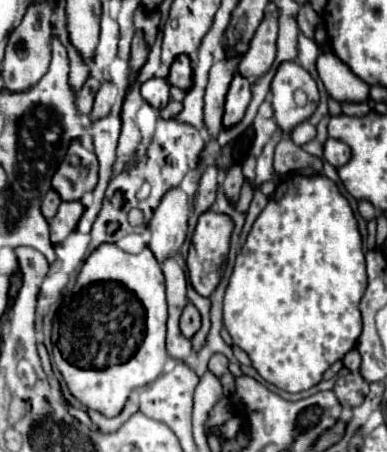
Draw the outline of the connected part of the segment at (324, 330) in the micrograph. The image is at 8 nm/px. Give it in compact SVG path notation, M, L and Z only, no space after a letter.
M289 173L255 219L247 241L237 255L225 291L223 323L233 343L249 355L253 367L267 383L289 393L299 393L317 385L325 369L355 347L361 333L359 301L365 287L365 255L349 201L325 175L303 177Z

